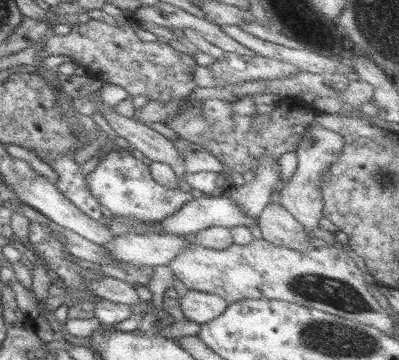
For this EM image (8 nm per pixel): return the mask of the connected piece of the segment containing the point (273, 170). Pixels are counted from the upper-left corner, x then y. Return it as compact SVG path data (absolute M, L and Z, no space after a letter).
M262 158L255 171L255 180L234 187L230 197L251 219L258 219L264 207L272 202L270 196L280 183L280 178L280 166L276 160Z

